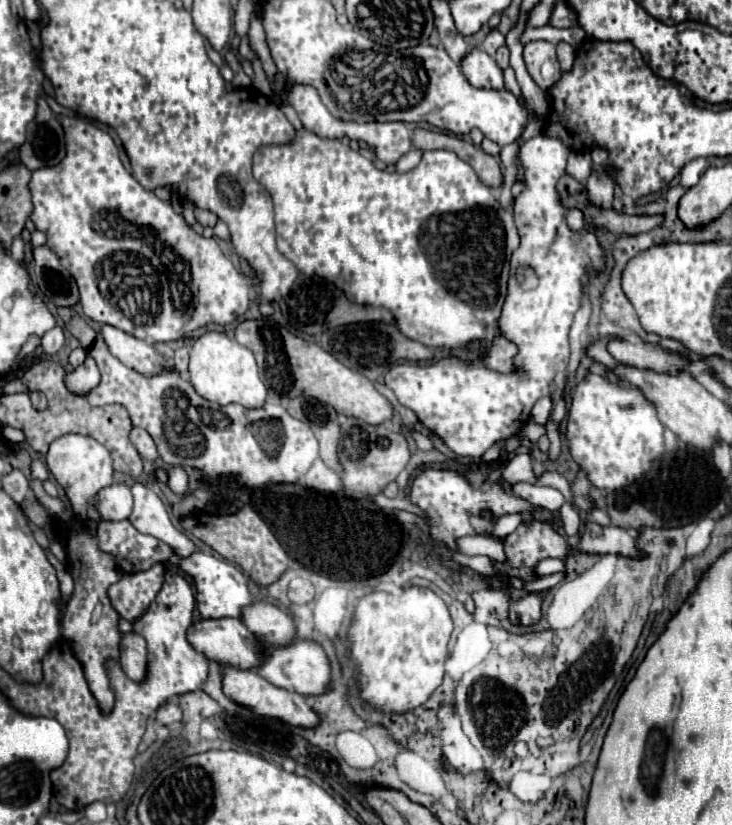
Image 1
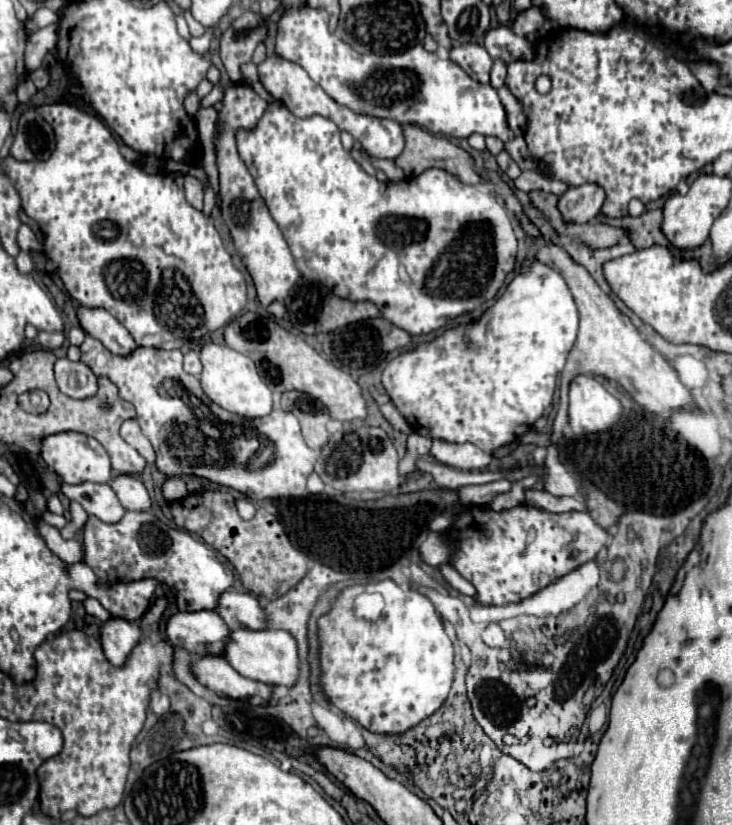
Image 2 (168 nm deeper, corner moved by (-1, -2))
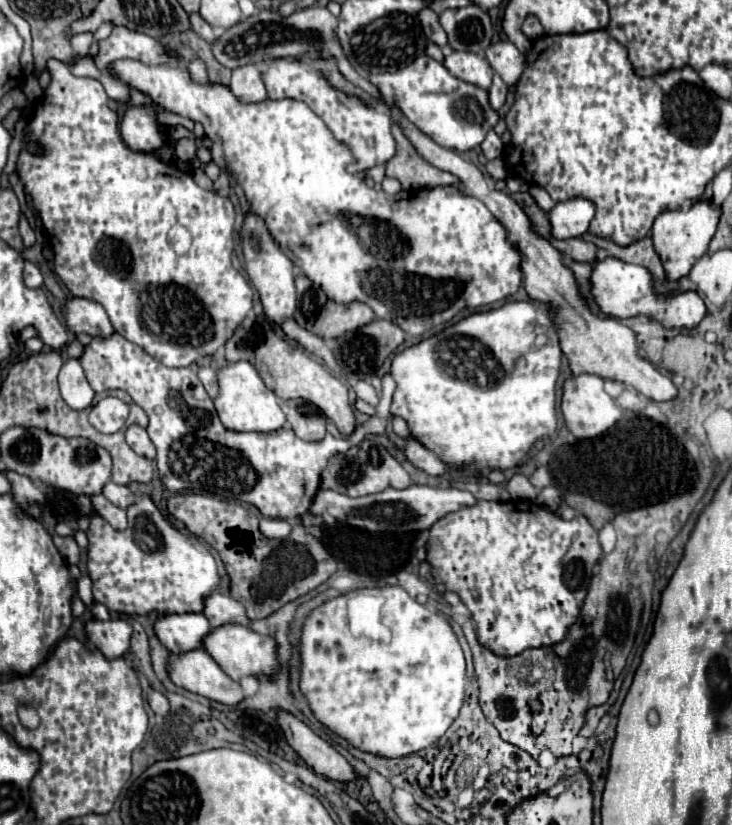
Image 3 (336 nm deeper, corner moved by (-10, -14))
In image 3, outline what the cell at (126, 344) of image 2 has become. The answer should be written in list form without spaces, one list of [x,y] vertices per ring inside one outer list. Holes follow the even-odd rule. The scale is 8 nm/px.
[[[71,298],[65,306],[67,328],[73,334],[89,334],[91,338],[109,338],[115,330],[103,306],[87,298]]]

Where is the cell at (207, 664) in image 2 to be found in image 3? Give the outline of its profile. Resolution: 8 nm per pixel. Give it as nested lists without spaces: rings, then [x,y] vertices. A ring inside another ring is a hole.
[[[191,650],[181,656],[171,656],[169,674],[177,686],[221,704],[235,706],[245,698],[241,686],[231,680],[205,650]]]

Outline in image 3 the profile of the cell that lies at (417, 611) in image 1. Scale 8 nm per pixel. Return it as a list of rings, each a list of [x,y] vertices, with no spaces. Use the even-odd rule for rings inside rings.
[[[385,586],[369,590],[385,598],[383,622],[393,632],[391,640],[375,642],[355,638],[347,622],[347,600],[355,594],[337,596],[313,610],[303,626],[301,654],[301,690],[317,720],[347,738],[355,748],[385,758],[403,758],[437,742],[459,714],[465,694],[465,658],[449,622],[429,612],[413,600],[401,586]]]

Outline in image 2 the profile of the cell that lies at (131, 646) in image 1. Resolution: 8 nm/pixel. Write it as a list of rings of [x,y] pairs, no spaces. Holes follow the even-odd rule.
[[[110,618],[100,624],[100,644],[104,656],[114,666],[126,662],[132,648],[140,642],[140,626],[136,622],[128,622],[124,618]]]

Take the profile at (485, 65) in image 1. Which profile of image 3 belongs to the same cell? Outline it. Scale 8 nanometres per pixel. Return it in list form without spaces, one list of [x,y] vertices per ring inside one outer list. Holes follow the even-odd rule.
[[[451,52],[449,56],[445,56],[443,64],[453,76],[471,82],[475,86],[481,86],[485,90],[491,88],[493,70],[483,56],[473,52]]]

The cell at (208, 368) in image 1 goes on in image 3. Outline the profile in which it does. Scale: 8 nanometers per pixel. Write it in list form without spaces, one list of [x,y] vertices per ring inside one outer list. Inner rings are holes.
[[[241,360],[219,368],[217,376],[219,376],[219,394],[215,398],[215,408],[225,428],[235,432],[273,432],[285,426],[287,420],[279,406],[279,398],[263,384],[255,366]]]

